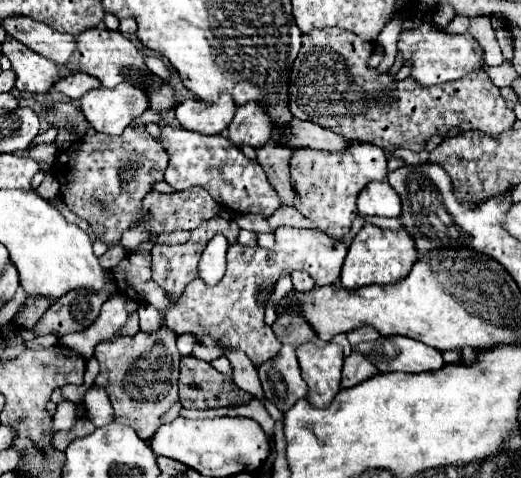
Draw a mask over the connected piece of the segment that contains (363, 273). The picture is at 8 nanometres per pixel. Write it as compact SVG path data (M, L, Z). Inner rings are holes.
M365 223L349 247L339 283L343 289L347 287L347 291L353 291L353 289L359 289L365 285L373 285L373 283L379 283L379 285L399 283L401 279L405 279L409 275L415 261L417 261L415 243L411 241L411 235L405 229L389 231L389 229L379 229L371 223Z

